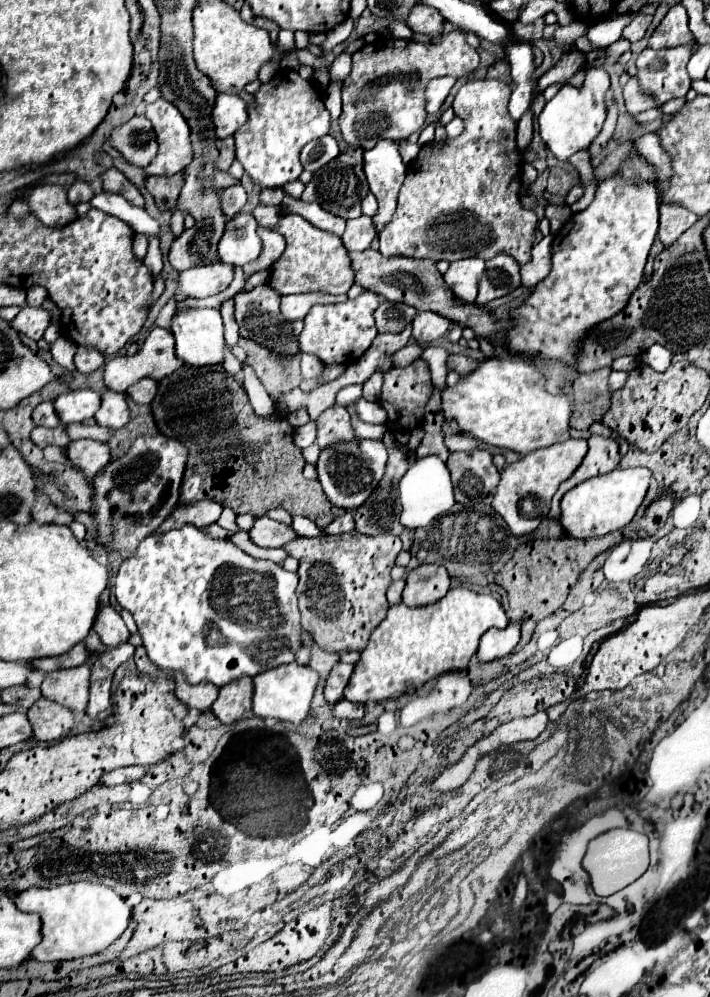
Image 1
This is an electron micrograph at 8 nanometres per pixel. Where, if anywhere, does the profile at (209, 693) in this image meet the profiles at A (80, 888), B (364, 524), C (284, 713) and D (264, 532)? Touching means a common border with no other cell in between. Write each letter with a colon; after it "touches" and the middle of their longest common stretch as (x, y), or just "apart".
A: apart
B: apart
C: apart
D: apart

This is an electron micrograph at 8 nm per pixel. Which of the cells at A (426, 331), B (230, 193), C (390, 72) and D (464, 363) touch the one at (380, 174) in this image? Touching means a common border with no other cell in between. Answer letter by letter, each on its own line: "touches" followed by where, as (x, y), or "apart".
A: apart
B: apart
C: touches (382, 139)
D: apart

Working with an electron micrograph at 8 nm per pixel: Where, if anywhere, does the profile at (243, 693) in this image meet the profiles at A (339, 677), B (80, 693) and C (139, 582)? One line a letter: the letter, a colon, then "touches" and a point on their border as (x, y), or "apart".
A: apart
B: apart
C: touches (236, 679)

